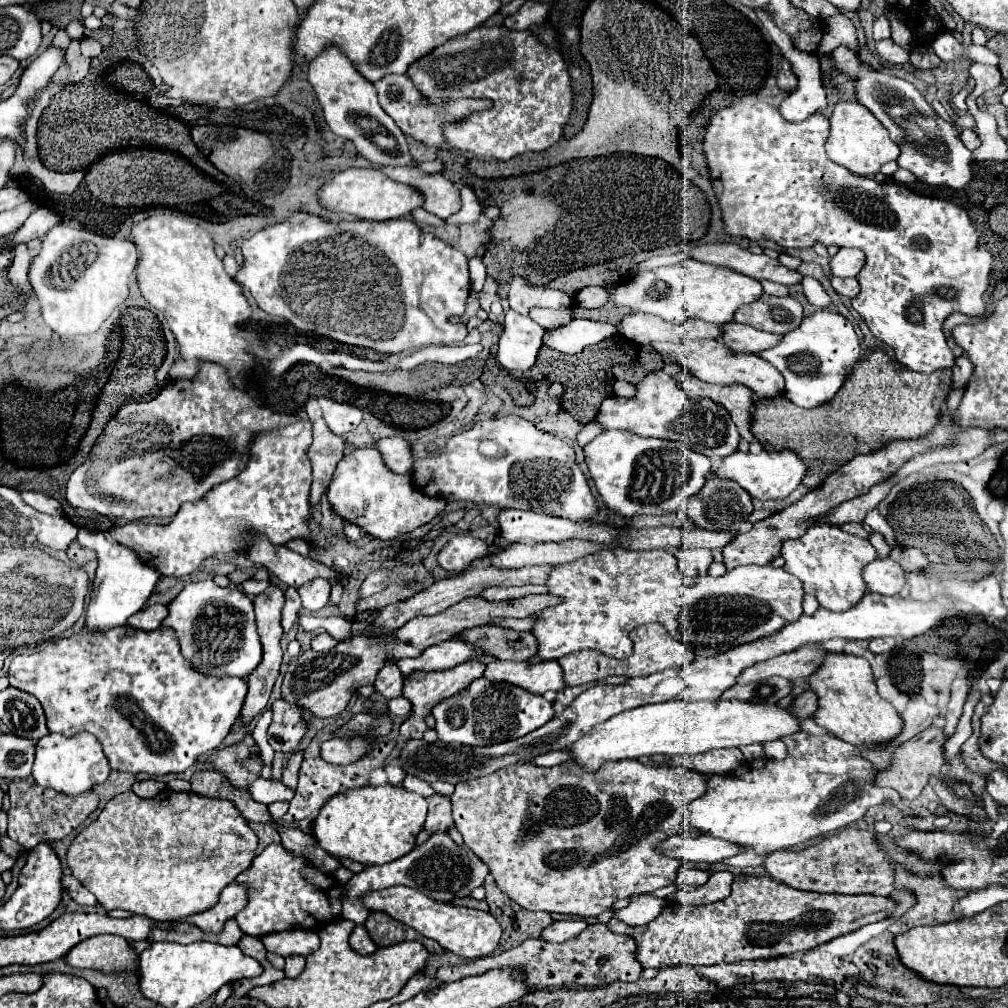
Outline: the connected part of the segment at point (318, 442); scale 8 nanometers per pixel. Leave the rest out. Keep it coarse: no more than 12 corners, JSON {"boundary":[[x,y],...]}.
{"boundary":[[313,421],[311,509],[319,505],[343,453],[343,439]]}

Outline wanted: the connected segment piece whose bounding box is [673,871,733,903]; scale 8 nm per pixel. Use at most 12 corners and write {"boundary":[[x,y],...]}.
{"boundary":[[713,873],[705,885],[677,891],[673,901],[709,903],[731,893],[733,873]]}

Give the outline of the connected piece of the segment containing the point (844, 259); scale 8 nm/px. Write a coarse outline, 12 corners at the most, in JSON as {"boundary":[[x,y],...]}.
{"boundary":[[839,247],[831,257],[831,273],[855,277],[865,265],[865,253]]}

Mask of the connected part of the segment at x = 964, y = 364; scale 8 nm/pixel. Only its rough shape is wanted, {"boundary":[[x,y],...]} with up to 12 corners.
{"boundary":[[967,355],[957,359],[953,387],[963,387],[971,379],[975,365]]}

